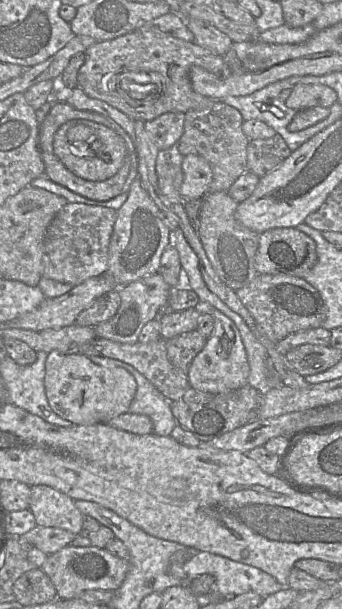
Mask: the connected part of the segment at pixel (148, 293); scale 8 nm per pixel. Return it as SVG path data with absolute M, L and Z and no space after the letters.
M158 272L118 288L121 303L116 314L108 321L96 325L94 330L98 338L120 343L134 343L138 341L139 333L148 321L157 319L162 311L169 310L168 301L172 288Z

